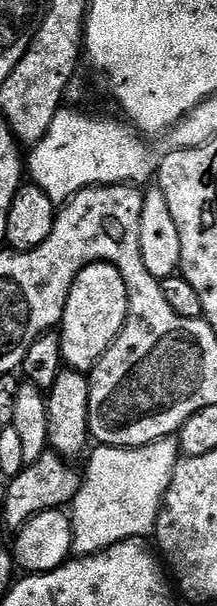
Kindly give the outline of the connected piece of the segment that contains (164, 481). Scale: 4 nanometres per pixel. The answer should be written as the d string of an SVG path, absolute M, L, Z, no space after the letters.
M171 437L144 447L99 445L94 449L87 472L82 472L79 491L69 504L71 549L79 557L93 555L126 539L150 536L155 530L163 494L169 489L175 464L181 458L179 444Z

